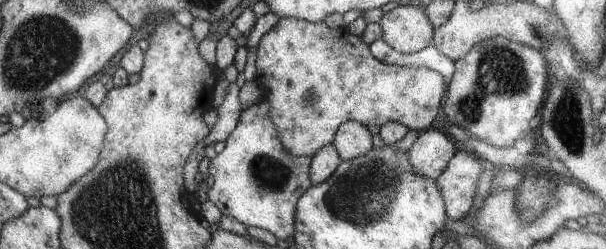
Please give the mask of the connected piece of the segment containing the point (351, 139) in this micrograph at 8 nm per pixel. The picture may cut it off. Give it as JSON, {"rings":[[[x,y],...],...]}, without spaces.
{"rings":[[[347,121],[339,127],[333,139],[333,147],[337,149],[341,163],[353,161],[353,159],[359,159],[359,155],[367,155],[367,151],[371,151],[371,135],[365,129],[365,125]]]}

